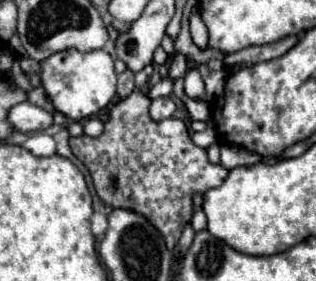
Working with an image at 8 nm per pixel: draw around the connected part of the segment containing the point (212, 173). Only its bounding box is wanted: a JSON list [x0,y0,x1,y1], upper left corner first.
[69,90,229,250]

